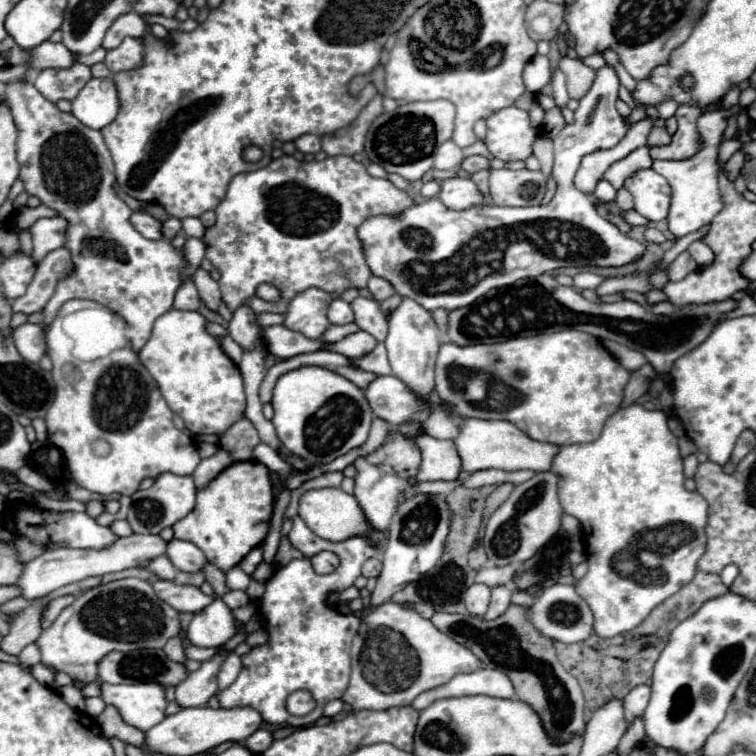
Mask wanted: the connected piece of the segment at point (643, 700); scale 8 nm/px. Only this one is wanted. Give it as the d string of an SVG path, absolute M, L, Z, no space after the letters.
M637 686L625 696L623 708L625 708L627 724L633 724L635 718L643 718L643 712L649 704L649 698L651 698L651 688L649 686Z

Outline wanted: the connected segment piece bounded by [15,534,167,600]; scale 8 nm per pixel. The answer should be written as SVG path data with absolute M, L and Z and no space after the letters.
M133 534L127 538L119 538L115 544L111 544L107 550L73 550L73 548L55 548L47 550L41 556L33 558L25 564L23 574L15 582L15 586L21 590L21 596L27 600L41 598L61 586L85 580L89 576L103 576L107 572L119 572L125 568L135 568L143 560L153 560L161 554L165 554L167 542L155 534Z

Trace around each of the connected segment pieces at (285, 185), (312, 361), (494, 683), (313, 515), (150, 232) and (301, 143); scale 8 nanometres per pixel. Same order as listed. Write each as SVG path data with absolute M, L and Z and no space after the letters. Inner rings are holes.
M281 156L271 160L265 168L237 174L231 180L227 196L215 208L217 222L205 232L205 256L221 272L221 296L231 312L241 304L249 304L255 314L285 312L291 298L311 286L329 292L333 298L347 288L365 288L371 272L365 264L363 246L355 234L357 226L375 214L397 216L409 206L413 206L413 200L407 192L395 188L385 178L369 176L365 166L351 156L331 156L321 162L297 162L293 156ZM263 282L279 288L281 298L277 302L267 302L255 296L257 286Z
M321 350L321 352L309 352L309 354L301 354L301 356L295 356L295 358L289 358L289 360L279 360L275 366L271 366L267 370L267 376L263 378L261 382L261 388L259 388L259 394L261 394L261 402L269 402L271 400L271 394L273 394L273 388L275 388L275 382L281 374L287 374L295 368L301 368L301 366L321 366L321 368L327 368L335 374L341 374L343 378L351 380L353 384L357 384L359 388L365 388L373 378L375 374L371 372L359 372L357 368L353 368L349 364L349 358L345 358L343 354L337 354L337 352L327 352L327 350Z
M481 668L469 674L459 674L445 686L439 686L435 690L423 692L413 700L415 710L423 710L435 700L451 698L451 696L473 696L473 694L487 694L495 698L515 698L515 690L511 680L493 668Z
M345 477L340 487L341 488L319 488L319 490L309 490L309 492L305 492L305 494L301 496L301 500L299 500L299 516L305 520L305 524L307 524L317 536L321 536L321 538L325 538L325 540L341 542L341 540L347 540L347 538L351 538L351 536L369 536L375 546L383 546L387 534L371 530L371 526L367 524L367 520L365 520L359 504L357 504L357 500L355 500L355 496L351 496L350 492L353 492L354 479Z
M135 212L131 220L133 220L133 226L135 226L145 238L149 238L149 240L163 240L163 238L165 238L163 232L161 232L163 222L159 222L159 220L153 218L151 214L147 214L147 212Z
M303 134L295 140L295 146L303 154L315 154L321 150L321 138L315 134Z

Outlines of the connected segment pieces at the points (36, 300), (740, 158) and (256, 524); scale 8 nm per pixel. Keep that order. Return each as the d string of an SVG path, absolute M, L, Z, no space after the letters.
M57 248L45 256L45 260L37 266L37 272L33 276L33 282L29 284L27 292L21 298L15 298L11 302L13 312L23 314L35 314L41 312L47 304L47 300L53 296L57 280L61 280L65 274L73 272L71 254L65 248Z
M739 150L739 152L735 152L735 154L723 164L723 170L725 170L725 174L727 174L729 180L735 180L735 176L739 174L739 170L743 168L743 162L745 162L745 154Z
M257 460L233 462L215 476L211 484L197 490L195 508L183 520L173 524L175 538L193 542L219 570L231 570L249 554L249 550L259 546L269 532L275 502L271 488L267 466Z

